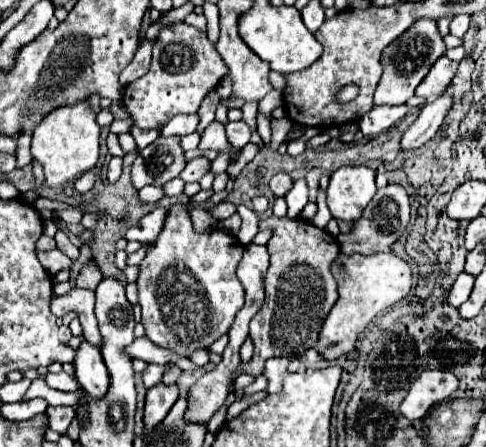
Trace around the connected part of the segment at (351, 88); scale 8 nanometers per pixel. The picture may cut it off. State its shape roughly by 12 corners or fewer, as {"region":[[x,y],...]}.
{"region":[[345,85],[337,91],[339,103],[349,103],[359,95],[357,85]]}

